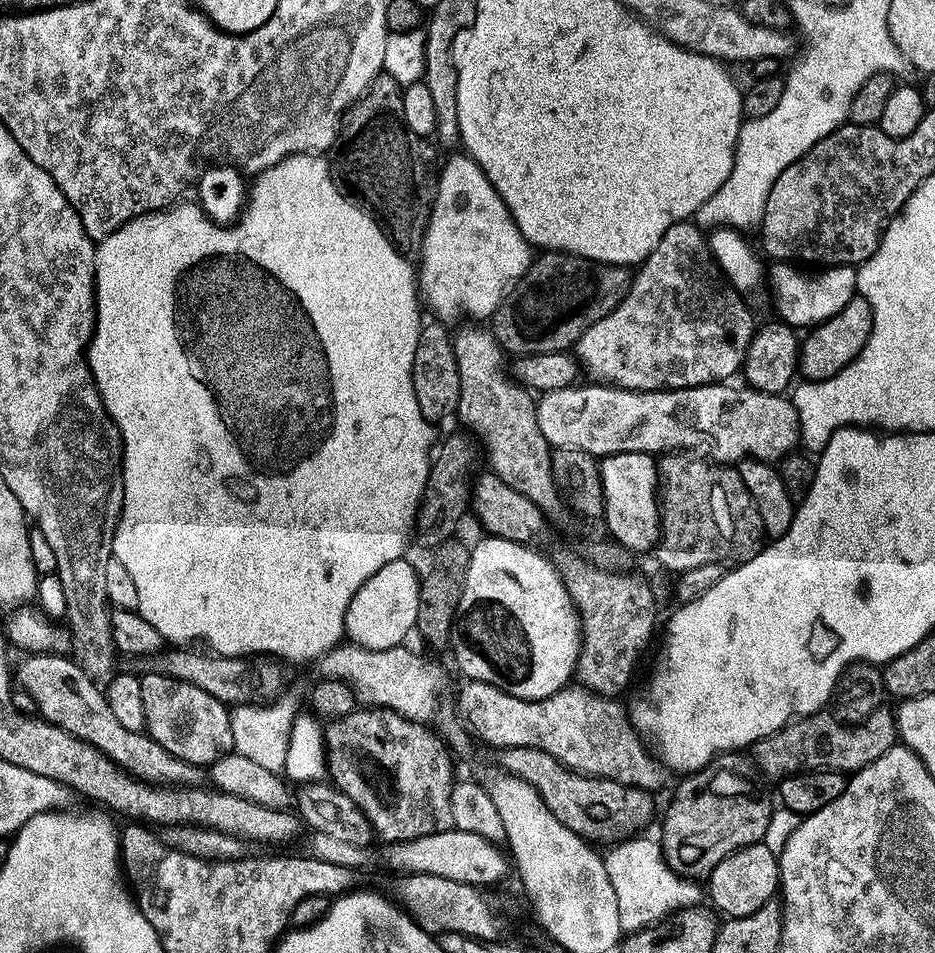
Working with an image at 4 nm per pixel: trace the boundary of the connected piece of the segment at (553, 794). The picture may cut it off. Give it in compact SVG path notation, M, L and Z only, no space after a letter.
M533 748L515 749L515 771L524 781L535 788L546 805L572 832L592 842L602 838L613 841L614 835L629 837L639 833L640 824L652 816L653 793L643 792L641 788L631 788L613 780L603 780L593 776L582 776L571 772L565 764L558 762L545 752L536 752Z

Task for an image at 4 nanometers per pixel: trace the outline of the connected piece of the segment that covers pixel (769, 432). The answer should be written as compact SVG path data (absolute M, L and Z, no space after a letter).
M595 382L585 385L551 390L539 397L536 421L551 447L578 448L597 458L618 453L662 454L681 450L707 456L715 463L736 464L743 459L773 463L793 451L800 440L796 408L789 397L777 393L754 391L746 386L736 388L728 382L662 391L631 391Z

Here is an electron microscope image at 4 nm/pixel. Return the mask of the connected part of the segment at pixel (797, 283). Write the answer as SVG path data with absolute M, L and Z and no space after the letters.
M776 262L771 266L772 296L776 299L776 312L780 315L777 317L797 330L808 330L823 324L834 314L838 314L838 310L842 310L852 296L857 295L855 267L824 266L819 270L805 270L792 262Z

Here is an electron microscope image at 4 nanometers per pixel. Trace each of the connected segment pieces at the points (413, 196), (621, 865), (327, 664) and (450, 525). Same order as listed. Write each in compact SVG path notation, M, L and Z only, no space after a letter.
M387 74L376 76L374 82L370 82L366 91L349 106L344 117L340 119L336 143L330 149L330 164L334 169L337 188L349 198L355 197L357 192L367 211L383 225L388 241L401 250L407 250L412 247L415 249L424 239L424 227L428 225L428 216L432 213L432 199L436 197L438 160L436 164L436 152L428 145L429 141L414 134L406 126L402 114L403 97L404 88L394 77Z
M642 837L623 839L603 855L606 876L618 903L619 926L621 931L628 934L651 927L683 908L695 907L701 901L700 896L702 898L701 887L699 890L693 879L679 876L669 867L659 841L653 837Z
M341 642L324 653L325 680L340 680L350 686L355 699L361 705L373 708L389 708L413 722L431 721L436 712L436 699L444 688L444 682L428 660L423 660L408 646L370 650L359 648L351 642Z
M461 433L450 435L441 446L439 443L436 455L429 465L429 474L414 525L415 541L417 539L420 545L429 550L441 546L455 535L454 530L470 506L468 470L470 460L475 458L477 449L475 441L467 433Z

